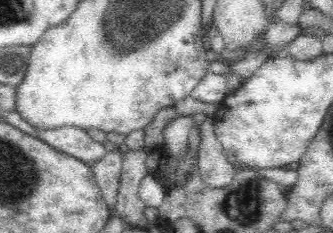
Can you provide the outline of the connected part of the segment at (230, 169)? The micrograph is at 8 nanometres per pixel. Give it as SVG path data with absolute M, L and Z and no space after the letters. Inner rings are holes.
M206 117L199 126L201 141L198 148L198 169L202 181L214 188L226 188L238 168L228 161L228 151L216 139L214 118Z

